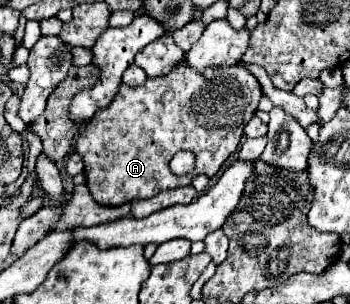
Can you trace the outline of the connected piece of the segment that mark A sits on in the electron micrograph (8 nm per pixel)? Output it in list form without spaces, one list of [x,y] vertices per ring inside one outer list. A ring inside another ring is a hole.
[[[182,59],[172,69],[172,73],[164,77],[146,79],[142,87],[128,87],[122,83],[112,105],[98,111],[74,143],[74,153],[78,153],[83,159],[86,184],[94,201],[104,207],[118,207],[134,199],[154,197],[166,189],[190,185],[192,177],[196,175],[214,177],[224,161],[236,151],[244,133],[244,125],[256,113],[260,97],[260,85],[258,81],[254,81],[254,75],[246,67],[232,65],[194,71],[194,67],[186,65],[186,59]],[[200,123],[216,123],[218,127],[206,129]],[[178,151],[192,151],[196,157],[194,169],[190,169],[186,175],[174,175],[168,169],[168,161]]]

